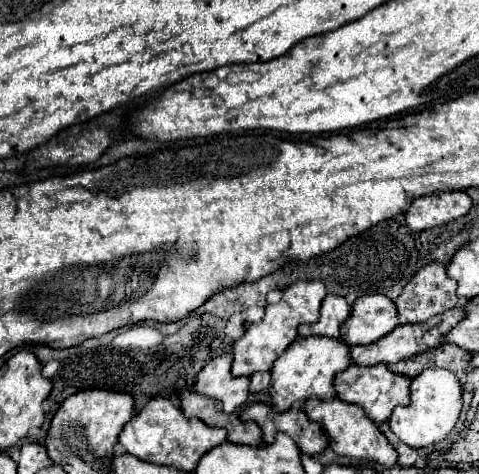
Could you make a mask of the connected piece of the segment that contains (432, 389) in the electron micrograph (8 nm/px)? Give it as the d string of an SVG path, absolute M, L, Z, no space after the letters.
M424 370L412 378L410 404L394 408L390 416L392 432L412 448L424 448L444 440L456 426L462 412L462 388L458 378L448 370Z

